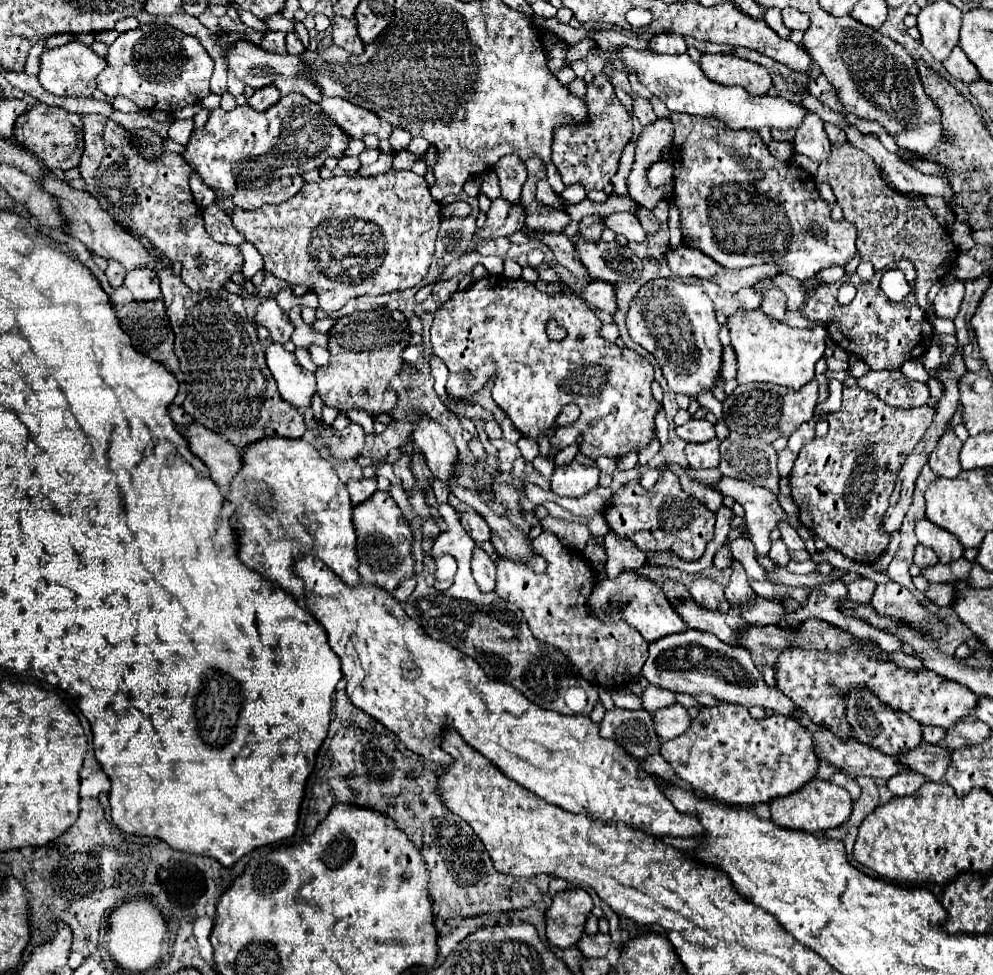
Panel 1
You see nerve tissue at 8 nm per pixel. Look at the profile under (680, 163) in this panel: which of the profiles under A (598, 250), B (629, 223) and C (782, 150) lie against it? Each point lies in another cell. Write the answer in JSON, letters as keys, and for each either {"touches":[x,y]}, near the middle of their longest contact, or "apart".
{"A":"apart","B":"apart","C":{"touches":[775,156]}}

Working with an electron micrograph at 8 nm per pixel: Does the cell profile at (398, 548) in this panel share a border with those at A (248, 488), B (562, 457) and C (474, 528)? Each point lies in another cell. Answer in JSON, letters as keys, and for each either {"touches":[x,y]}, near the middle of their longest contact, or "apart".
{"A":{"touches":[355,544]},"B":"apart","C":"apart"}

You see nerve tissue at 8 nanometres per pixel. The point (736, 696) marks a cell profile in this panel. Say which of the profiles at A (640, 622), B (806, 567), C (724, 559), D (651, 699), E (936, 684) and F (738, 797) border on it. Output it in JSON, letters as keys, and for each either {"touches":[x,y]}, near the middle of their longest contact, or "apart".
{"A":{"touches":[667,635]},"B":"apart","C":"apart","D":{"touches":[663,687]},"E":{"touches":[787,696]},"F":{"touches":[734,703]}}

